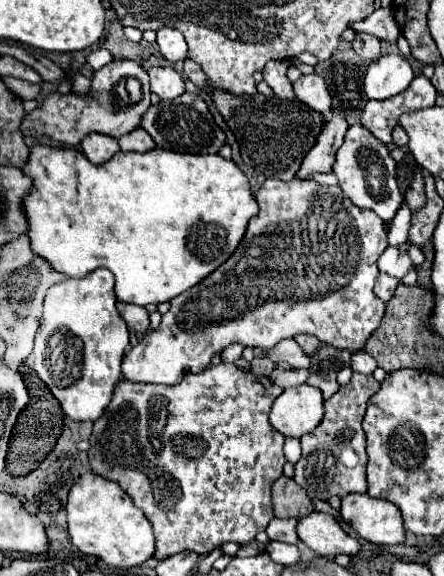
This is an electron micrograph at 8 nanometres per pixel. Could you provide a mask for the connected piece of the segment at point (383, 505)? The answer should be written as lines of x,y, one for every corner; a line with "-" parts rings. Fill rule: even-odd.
349,493
341,499
341,519
361,539
371,543
405,543
405,529
399,507
385,499

